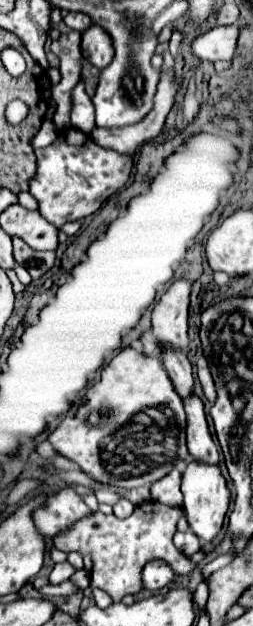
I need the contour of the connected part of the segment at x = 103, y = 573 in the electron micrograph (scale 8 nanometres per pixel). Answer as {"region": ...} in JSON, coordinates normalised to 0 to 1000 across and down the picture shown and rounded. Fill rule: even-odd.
{"region":[[[577,800],[538,807],[530,819],[498,829],[379,816],[292,832],[261,848],[229,851],[213,858],[213,874],[237,880],[308,880],[316,887],[356,887],[372,899],[356,915],[356,935],[395,938],[443,954],[451,963],[474,963],[490,950],[553,947],[553,909],[601,893],[656,896],[704,919],[743,919],[759,909],[775,909],[775,899],[759,899],[680,867],[696,835],[719,823],[719,810],[680,810],[625,800]]]}

